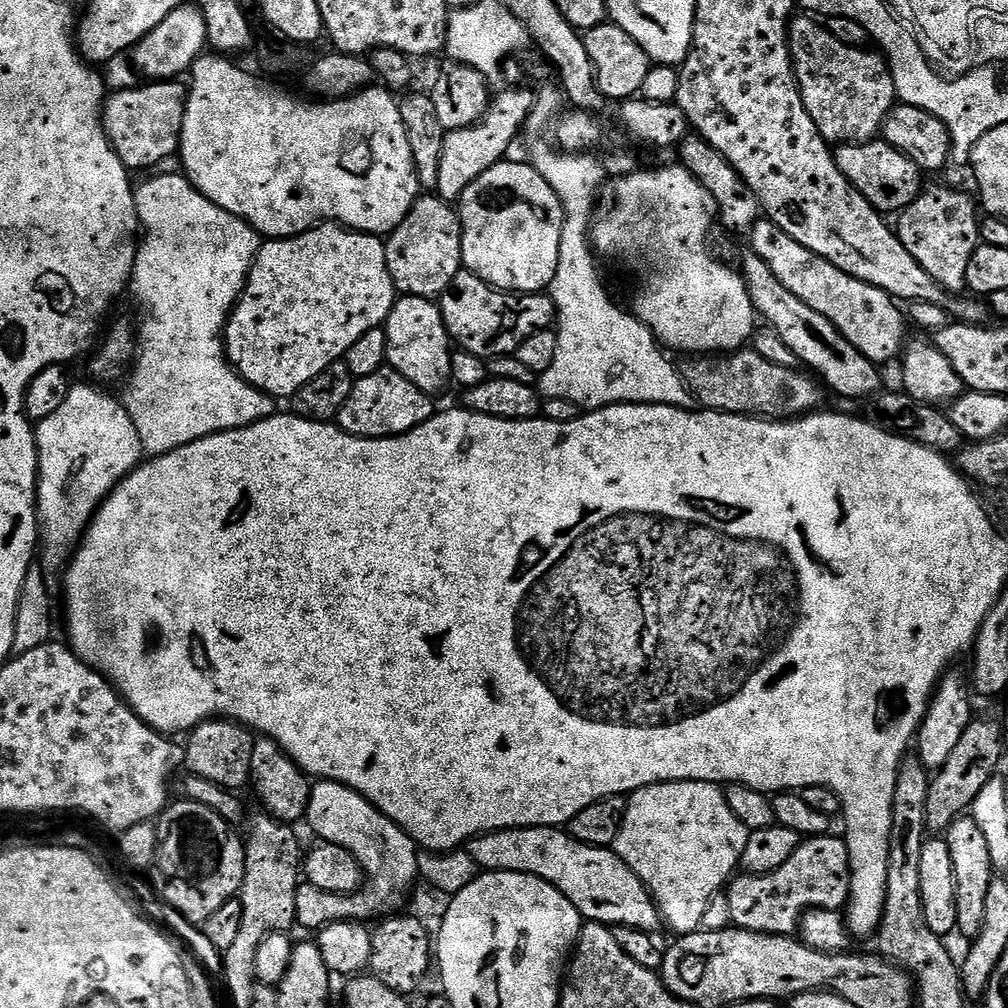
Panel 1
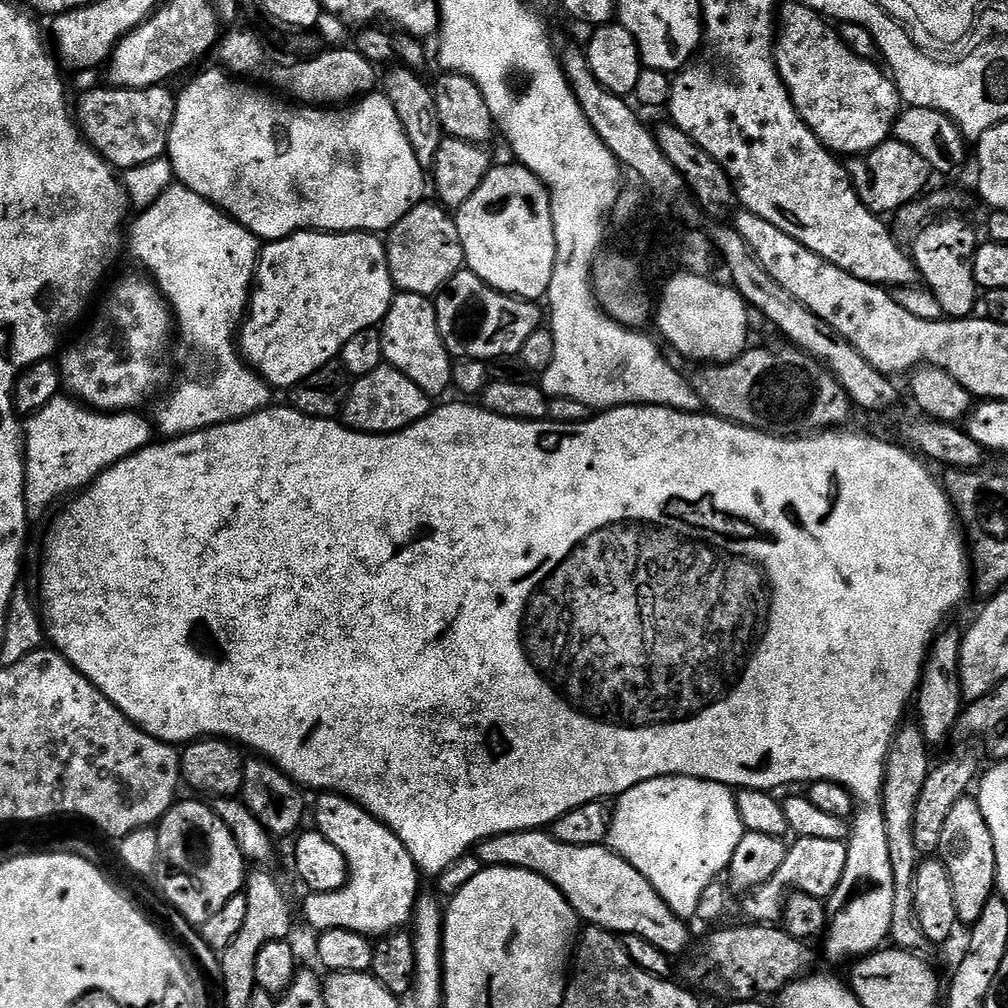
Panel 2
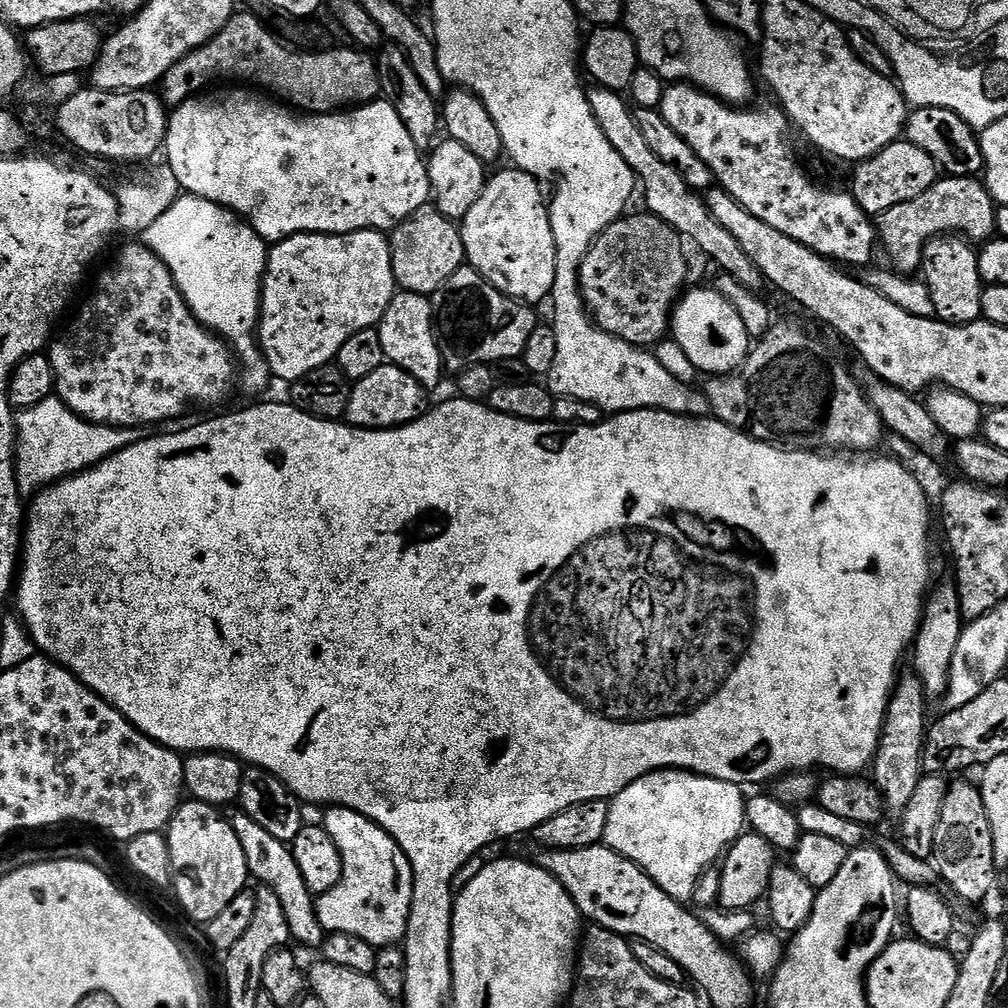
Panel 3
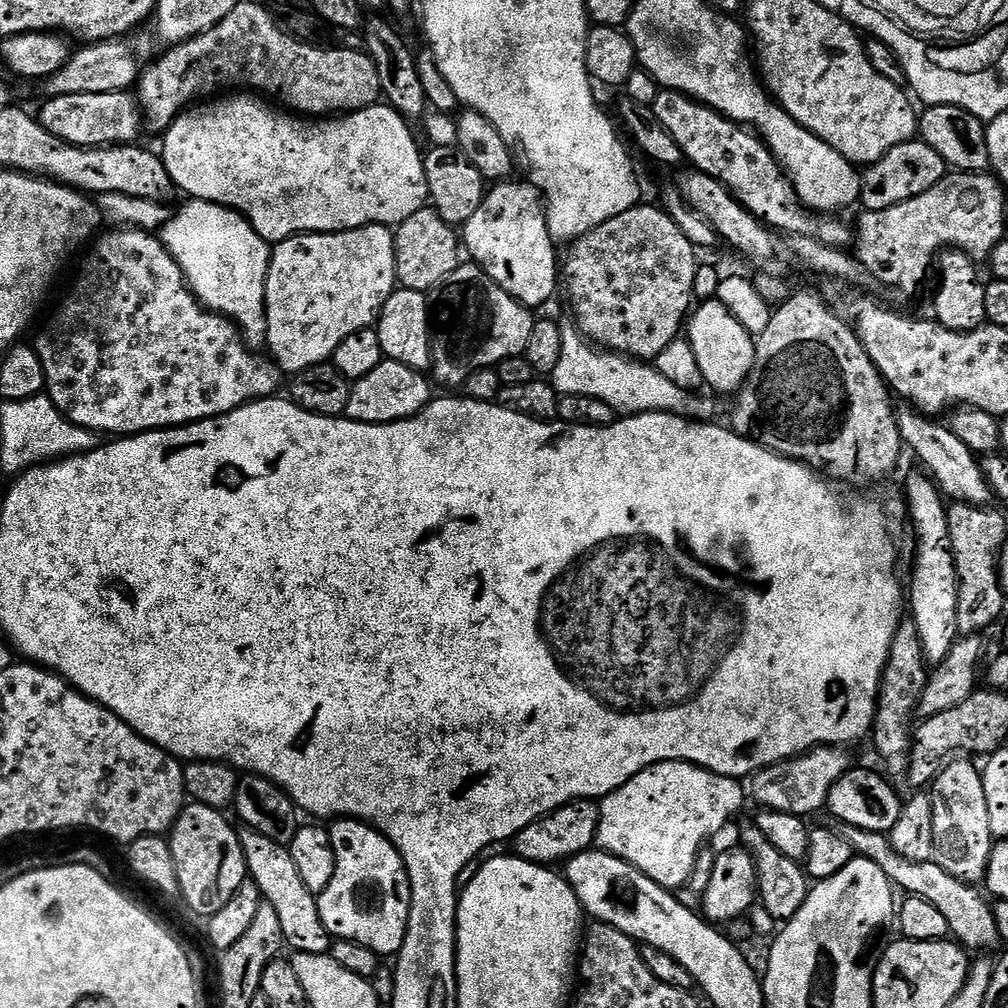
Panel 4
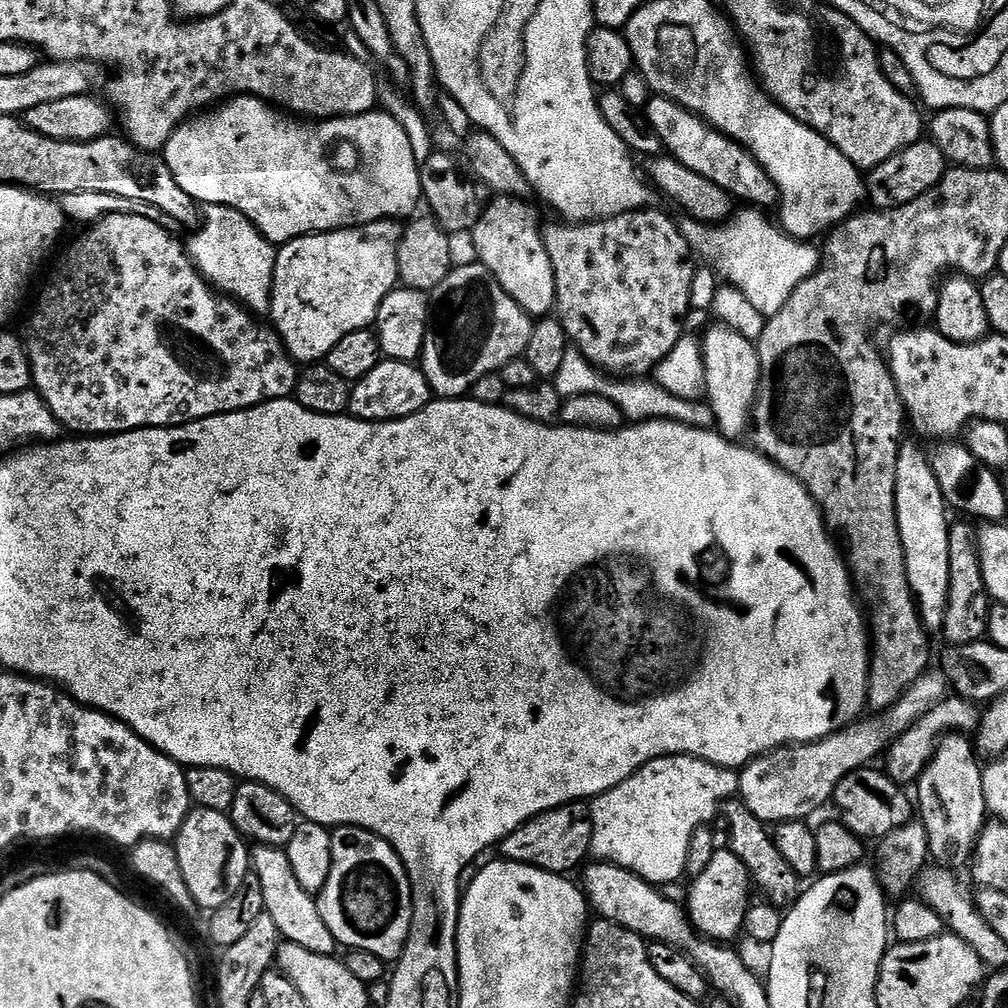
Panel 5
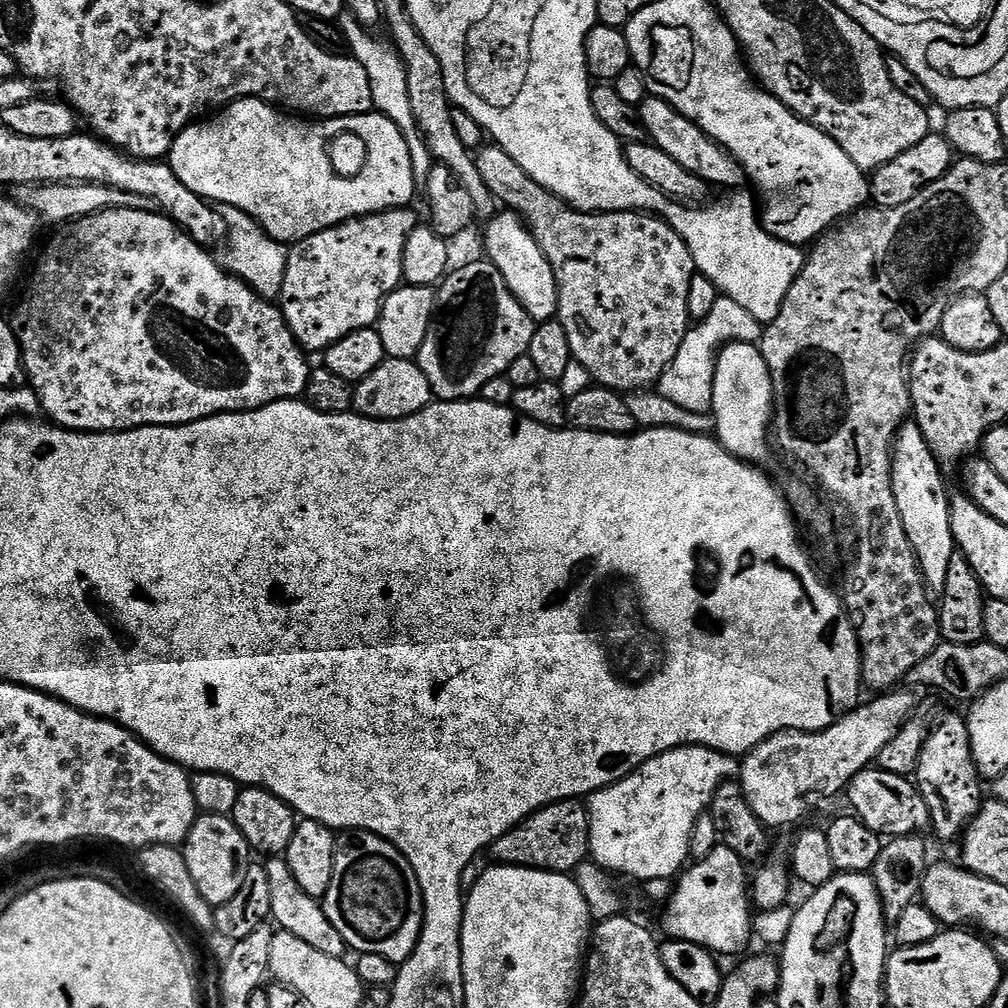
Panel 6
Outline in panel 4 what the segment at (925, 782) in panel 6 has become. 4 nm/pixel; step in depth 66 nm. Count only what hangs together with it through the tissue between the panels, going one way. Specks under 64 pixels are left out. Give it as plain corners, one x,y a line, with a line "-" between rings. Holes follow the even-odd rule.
968,758
949,760
930,785
934,810
934,854
931,861
942,866
946,874
954,874
954,878
976,886
988,872
994,837
981,769
975,768
971,762

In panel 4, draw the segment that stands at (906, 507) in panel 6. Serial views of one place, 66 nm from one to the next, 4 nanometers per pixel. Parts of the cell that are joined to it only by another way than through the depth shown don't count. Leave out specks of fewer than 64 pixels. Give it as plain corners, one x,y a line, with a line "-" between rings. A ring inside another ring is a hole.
927,475
910,477
904,484
904,492
908,495
908,512
916,531
916,565
912,568
912,592
910,588
906,608
912,611
910,622
918,630
918,642
922,642
925,661
939,666
958,639
958,586
950,550
948,510
940,489

